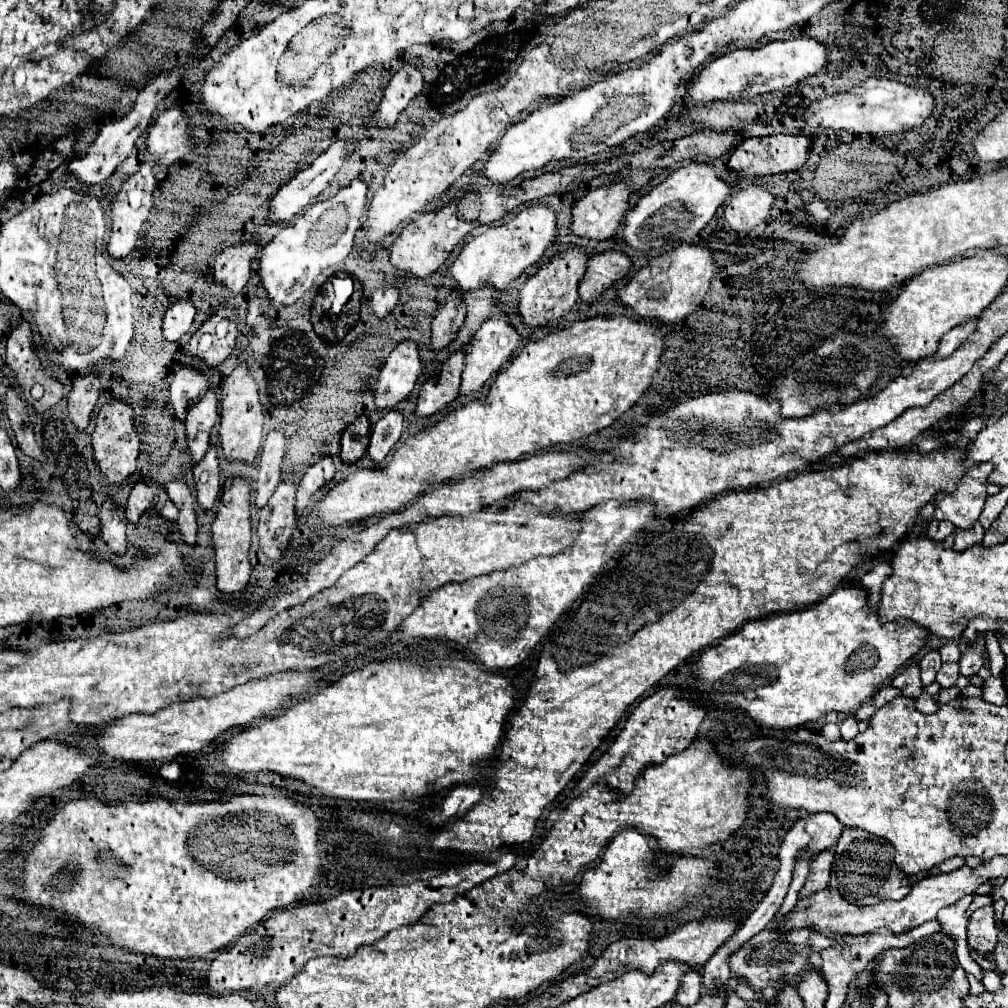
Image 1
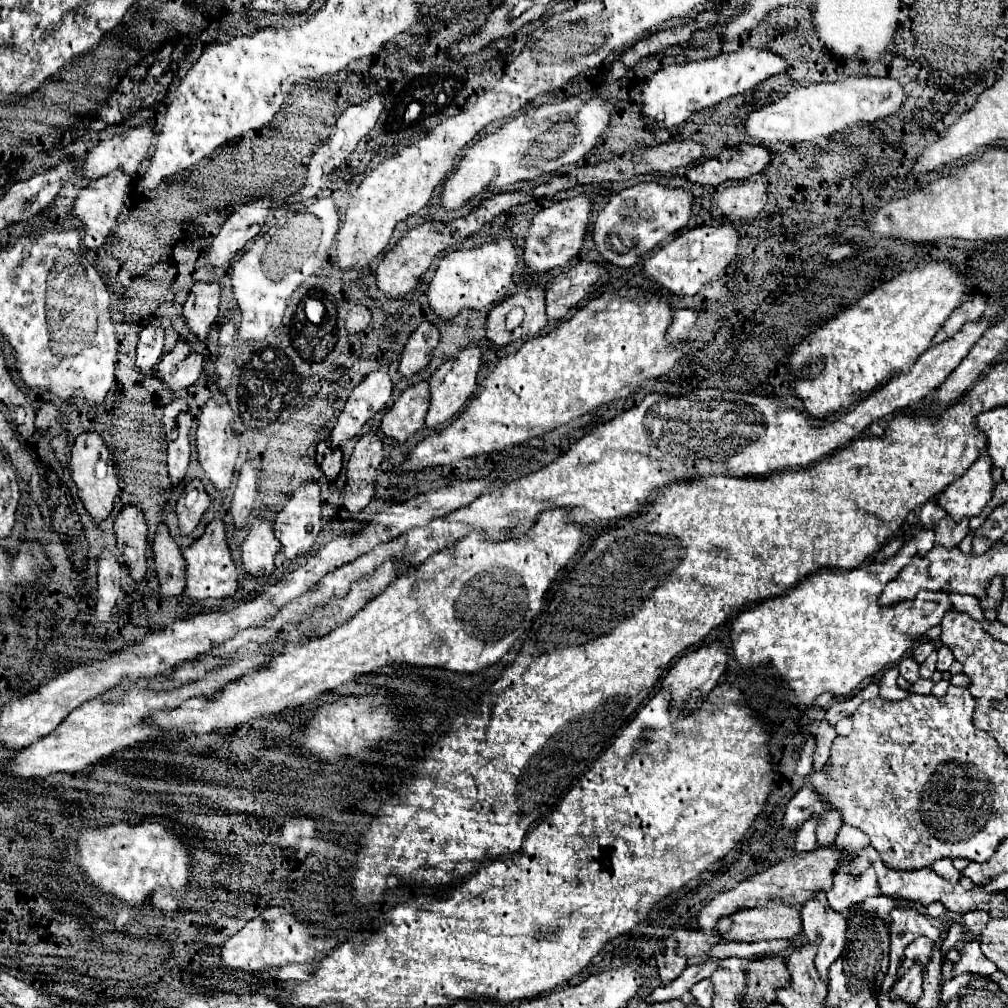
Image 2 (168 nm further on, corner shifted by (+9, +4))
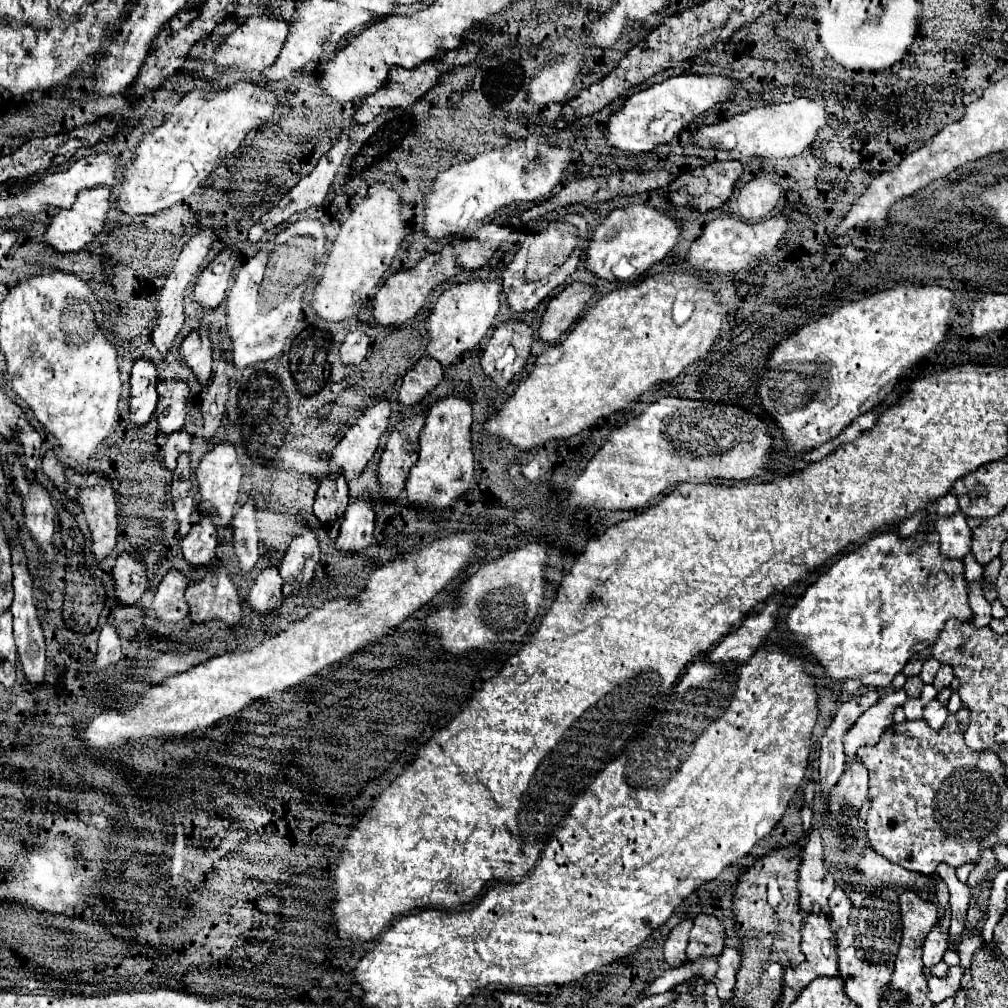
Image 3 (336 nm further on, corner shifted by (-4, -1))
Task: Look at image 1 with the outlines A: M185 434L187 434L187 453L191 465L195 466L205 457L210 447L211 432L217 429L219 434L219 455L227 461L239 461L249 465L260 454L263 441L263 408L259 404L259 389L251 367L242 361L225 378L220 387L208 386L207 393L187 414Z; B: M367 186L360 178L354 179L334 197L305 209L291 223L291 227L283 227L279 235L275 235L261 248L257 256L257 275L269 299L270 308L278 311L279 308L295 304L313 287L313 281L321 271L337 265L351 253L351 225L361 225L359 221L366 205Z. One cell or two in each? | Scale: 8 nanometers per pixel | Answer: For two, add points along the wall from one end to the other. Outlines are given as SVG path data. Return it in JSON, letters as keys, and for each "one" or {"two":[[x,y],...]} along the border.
{"A":{"two":[[218,388],[217,413],[219,419],[216,424],[217,428]]},"B":"one"}

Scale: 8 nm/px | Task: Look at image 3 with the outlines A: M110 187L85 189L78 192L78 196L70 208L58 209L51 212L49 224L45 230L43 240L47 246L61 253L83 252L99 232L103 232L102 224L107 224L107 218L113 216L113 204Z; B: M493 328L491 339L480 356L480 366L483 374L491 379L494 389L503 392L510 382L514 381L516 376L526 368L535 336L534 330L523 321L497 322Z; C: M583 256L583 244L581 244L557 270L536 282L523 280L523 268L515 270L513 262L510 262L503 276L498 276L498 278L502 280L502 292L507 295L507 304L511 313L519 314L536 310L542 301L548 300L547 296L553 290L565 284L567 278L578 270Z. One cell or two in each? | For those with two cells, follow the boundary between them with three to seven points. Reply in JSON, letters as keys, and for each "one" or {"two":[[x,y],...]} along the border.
{"A":"one","B":"one","C":"one"}

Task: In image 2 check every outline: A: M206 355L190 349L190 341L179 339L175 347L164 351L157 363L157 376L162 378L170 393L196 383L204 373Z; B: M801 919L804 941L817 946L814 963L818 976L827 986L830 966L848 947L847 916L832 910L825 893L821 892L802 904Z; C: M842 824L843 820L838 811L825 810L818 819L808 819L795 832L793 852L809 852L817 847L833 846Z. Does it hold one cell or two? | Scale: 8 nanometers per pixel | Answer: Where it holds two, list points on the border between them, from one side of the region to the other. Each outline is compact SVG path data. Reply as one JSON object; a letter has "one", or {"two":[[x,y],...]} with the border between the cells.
{"A":"one","B":"one","C":{"two":[[817,819],[815,828],[817,846]]}}

